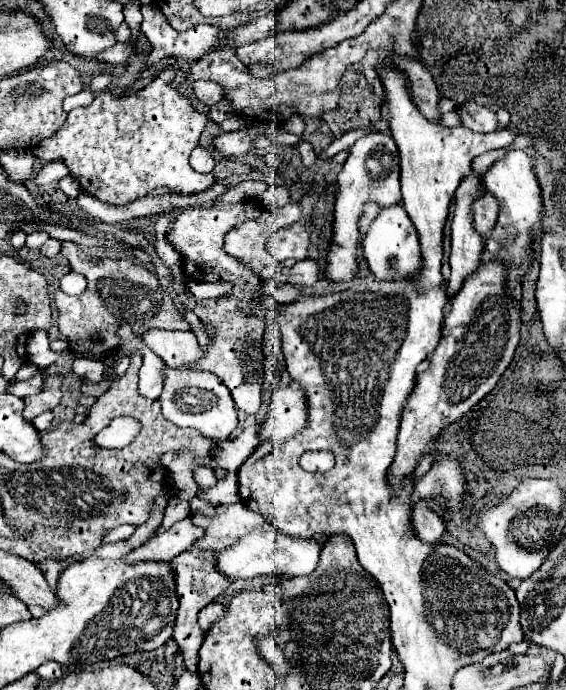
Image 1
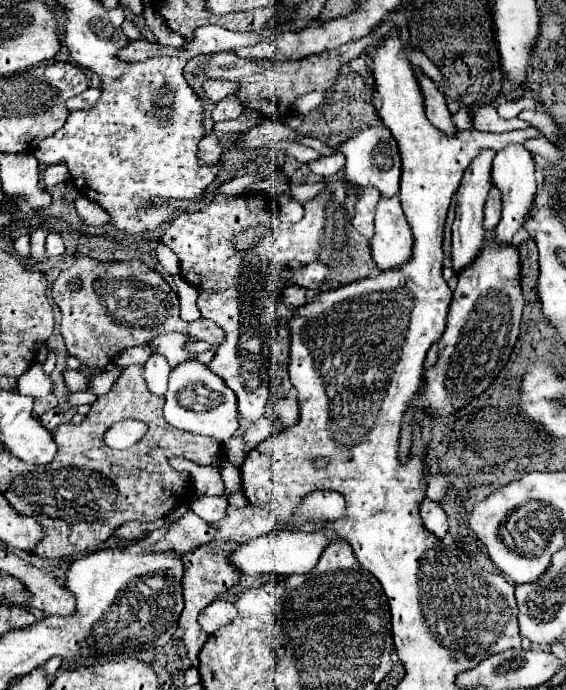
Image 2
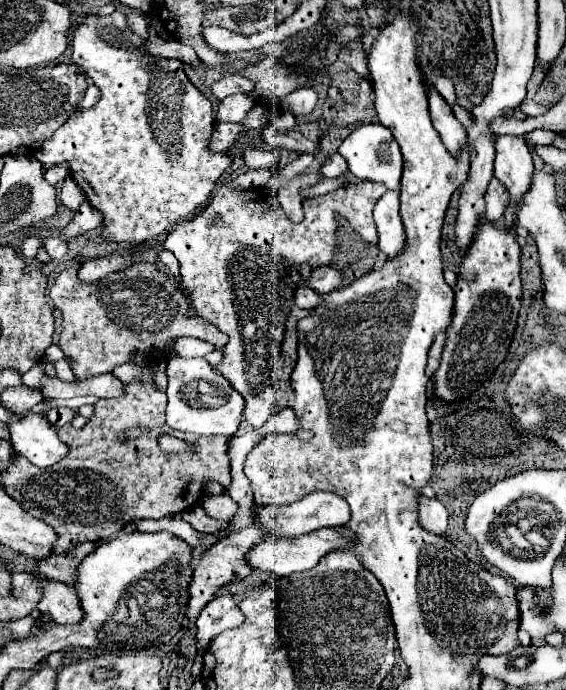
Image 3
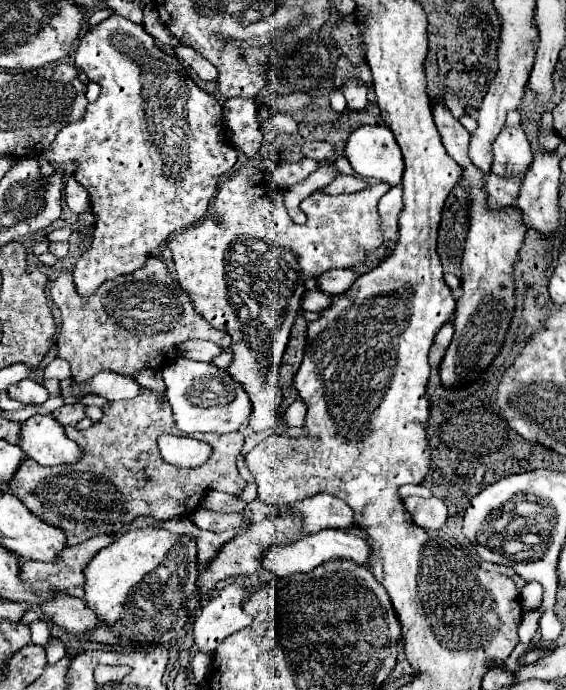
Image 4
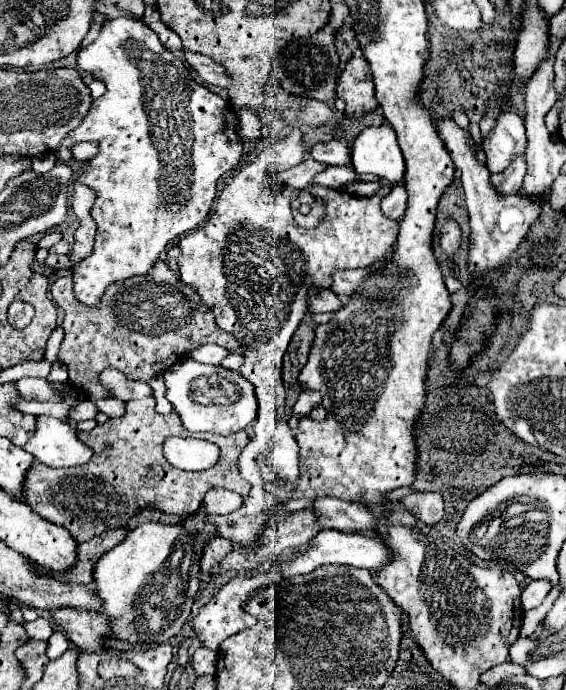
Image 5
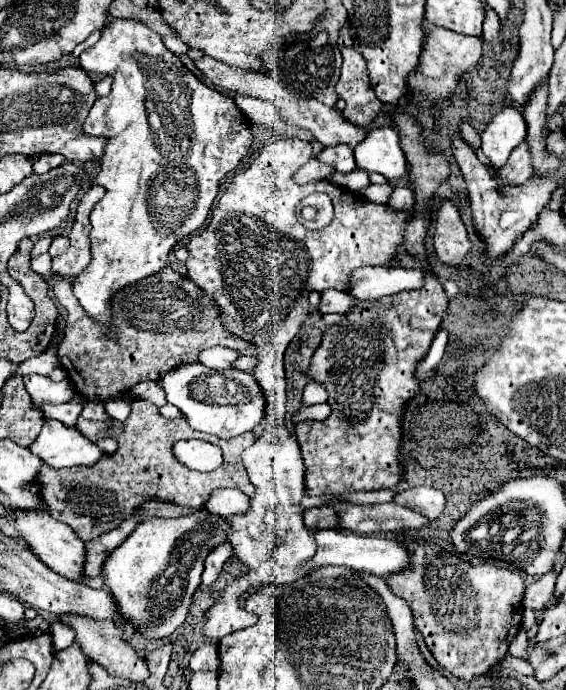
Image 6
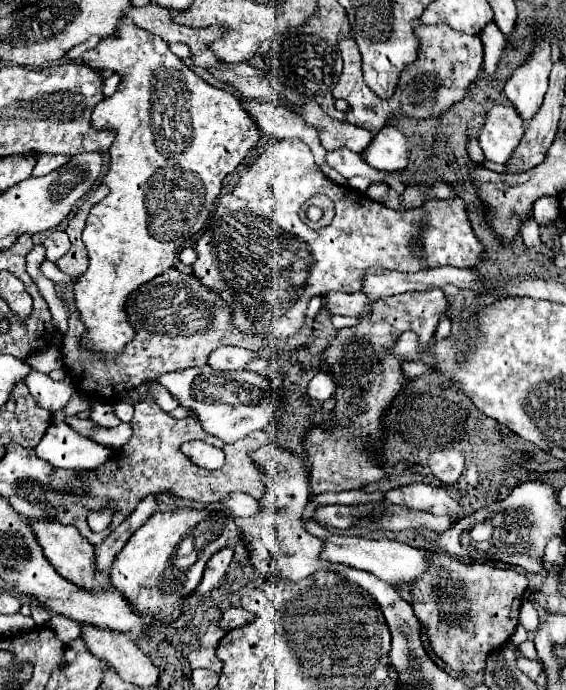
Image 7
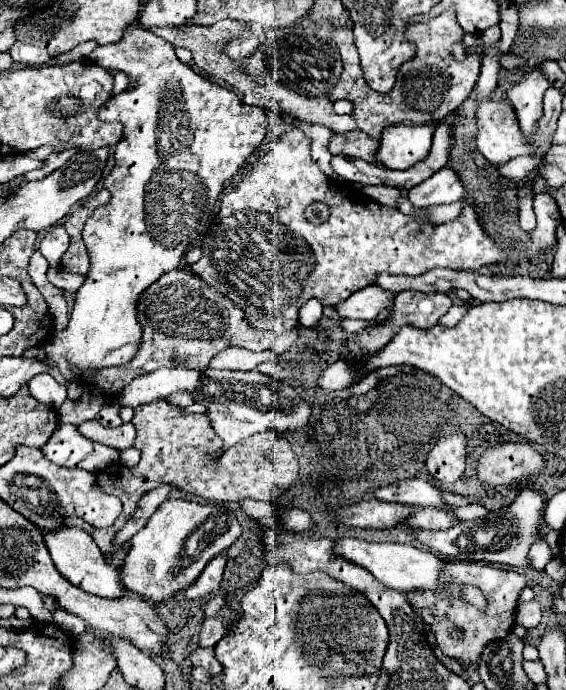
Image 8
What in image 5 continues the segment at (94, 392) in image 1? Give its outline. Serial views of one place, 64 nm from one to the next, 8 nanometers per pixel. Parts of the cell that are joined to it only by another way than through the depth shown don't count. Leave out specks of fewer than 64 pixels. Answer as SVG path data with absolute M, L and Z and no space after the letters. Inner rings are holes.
M56 360L52 364L52 372L48 374L48 380L50 382L66 382L68 380L68 372L66 372L64 364L60 364L60 360Z

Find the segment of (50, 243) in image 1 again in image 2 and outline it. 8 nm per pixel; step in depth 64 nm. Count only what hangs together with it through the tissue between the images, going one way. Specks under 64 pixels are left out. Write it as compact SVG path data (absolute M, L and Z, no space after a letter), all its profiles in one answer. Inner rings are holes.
M50 232L48 234L48 240L46 240L46 256L48 258L54 258L54 256L62 256L64 254L64 242L62 242L62 238L58 236L58 234L54 234L54 232Z

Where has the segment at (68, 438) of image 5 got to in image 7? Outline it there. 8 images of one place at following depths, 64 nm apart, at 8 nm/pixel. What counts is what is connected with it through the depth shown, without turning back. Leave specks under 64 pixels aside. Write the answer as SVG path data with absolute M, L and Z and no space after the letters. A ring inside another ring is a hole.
M54 422L48 428L44 440L36 446L36 454L52 466L66 470L94 470L114 456L110 448L80 436L66 422Z

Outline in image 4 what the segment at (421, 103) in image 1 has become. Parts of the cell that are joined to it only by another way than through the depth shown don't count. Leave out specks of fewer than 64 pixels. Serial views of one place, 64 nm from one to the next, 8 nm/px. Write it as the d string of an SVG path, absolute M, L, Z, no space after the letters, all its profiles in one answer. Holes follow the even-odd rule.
M440 104L432 110L436 128L442 136L442 144L446 152L456 160L456 164L462 168L462 184L466 184L468 194L468 206L470 206L470 230L464 244L464 256L462 256L462 296L456 306L456 332L454 338L444 354L442 366L440 366L440 378L444 386L460 386L468 384L482 370L490 366L494 356L498 354L504 336L508 332L508 322L514 312L514 264L518 258L518 250L522 246L526 224L522 220L522 212L518 206L510 204L500 210L492 210L488 204L488 192L486 192L486 176L480 168L476 168L468 156L470 146L470 134L468 130Z

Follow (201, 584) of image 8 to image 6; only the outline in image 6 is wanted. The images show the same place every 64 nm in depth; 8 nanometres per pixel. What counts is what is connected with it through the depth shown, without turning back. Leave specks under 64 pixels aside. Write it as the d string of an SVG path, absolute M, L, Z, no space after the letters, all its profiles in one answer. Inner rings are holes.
M226 542L220 548L214 548L212 554L208 554L208 560L204 562L204 574L202 574L202 586L210 586L220 576L224 564L232 556L232 546Z

